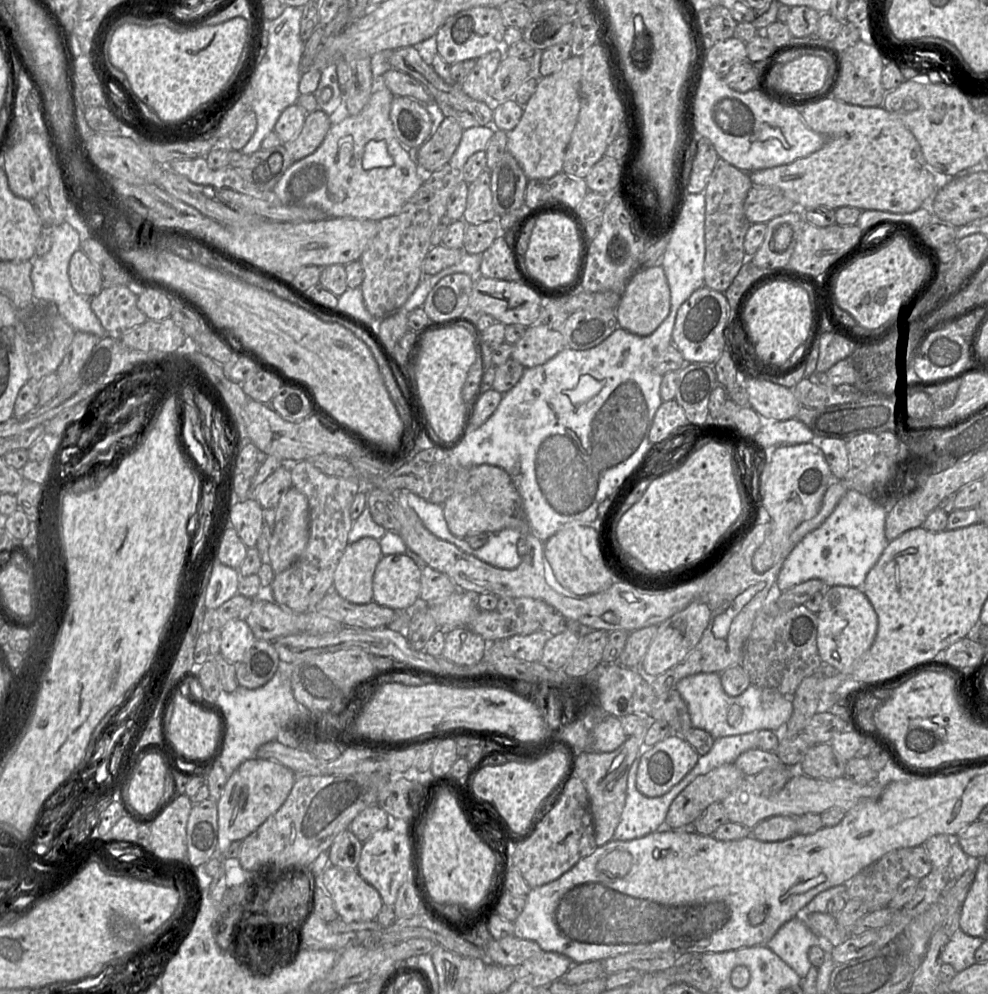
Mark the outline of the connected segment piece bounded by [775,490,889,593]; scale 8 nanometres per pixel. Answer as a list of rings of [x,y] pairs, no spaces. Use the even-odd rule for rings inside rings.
[[[856,490],[847,491],[822,525],[808,533],[786,558],[775,583],[775,593],[810,579],[819,579],[826,587],[849,586],[862,590],[868,572],[889,543],[885,536],[888,505]]]

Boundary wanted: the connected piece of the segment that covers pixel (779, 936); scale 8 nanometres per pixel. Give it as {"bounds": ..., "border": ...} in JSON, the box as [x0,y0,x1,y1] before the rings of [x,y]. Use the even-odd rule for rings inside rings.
{"bounds":[766,916,818,978],"border":[[[795,916],[784,923],[766,945],[804,978],[812,966],[808,950],[818,945],[818,938],[804,922],[804,917]]]}

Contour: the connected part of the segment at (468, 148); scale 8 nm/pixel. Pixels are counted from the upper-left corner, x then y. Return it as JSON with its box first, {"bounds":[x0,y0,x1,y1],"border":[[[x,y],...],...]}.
{"bounds":[448,125,496,170],"border":[[[492,125],[476,126],[463,131],[461,141],[448,164],[462,170],[468,158],[479,151],[486,151],[496,129]]]}

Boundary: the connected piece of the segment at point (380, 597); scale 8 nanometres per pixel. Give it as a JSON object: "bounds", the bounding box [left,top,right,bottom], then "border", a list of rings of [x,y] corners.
{"bounds":[373,554,421,611],"border":[[[405,554],[382,556],[373,576],[373,601],[395,611],[414,609],[421,588],[421,569]]]}

